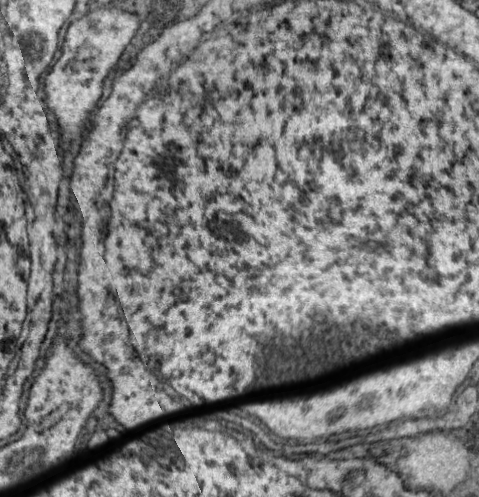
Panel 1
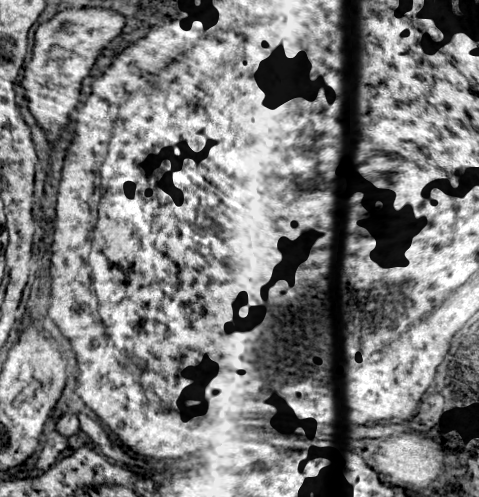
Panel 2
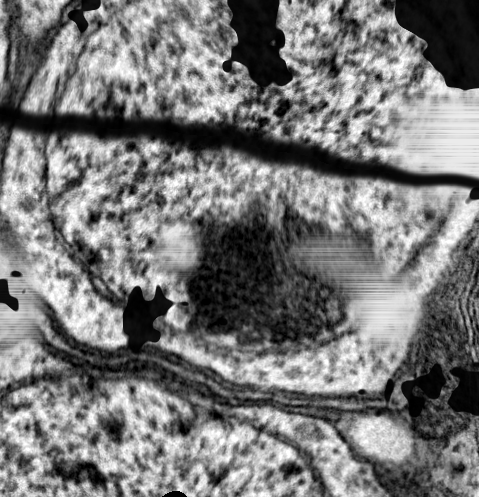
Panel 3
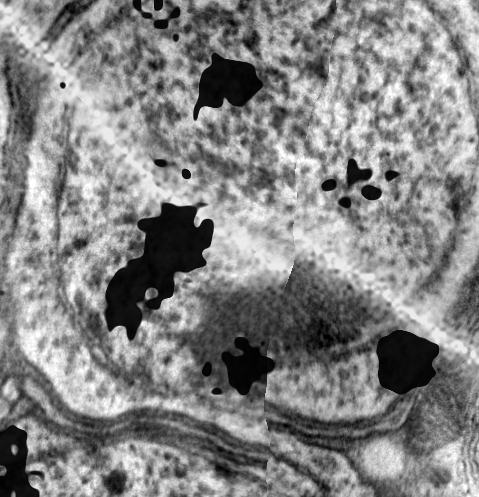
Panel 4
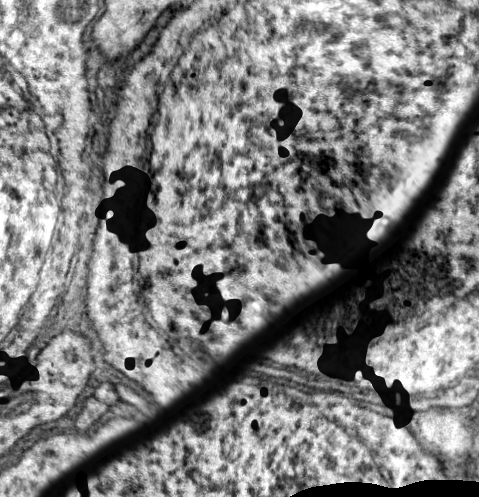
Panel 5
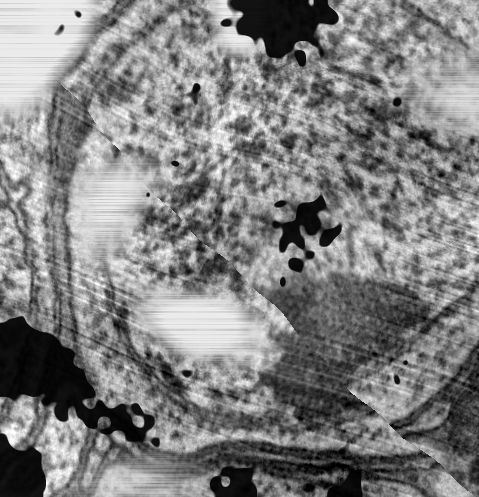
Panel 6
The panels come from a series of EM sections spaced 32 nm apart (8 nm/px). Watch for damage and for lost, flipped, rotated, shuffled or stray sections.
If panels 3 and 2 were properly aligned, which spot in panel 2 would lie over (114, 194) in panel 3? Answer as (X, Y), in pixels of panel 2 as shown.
(157, 300)

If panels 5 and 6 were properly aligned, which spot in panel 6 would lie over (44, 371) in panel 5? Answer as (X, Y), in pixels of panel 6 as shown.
(52, 426)

